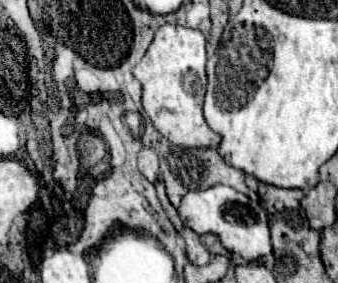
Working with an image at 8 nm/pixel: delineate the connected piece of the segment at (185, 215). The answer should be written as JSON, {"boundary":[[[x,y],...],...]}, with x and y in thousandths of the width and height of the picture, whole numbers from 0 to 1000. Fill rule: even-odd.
{"boundary":[[[627,654],[604,675],[562,675],[538,696],[527,731],[533,774],[586,830],[633,823],[657,852],[657,866],[680,894],[704,894],[734,922],[769,915],[805,894],[799,866],[799,809],[781,724],[757,703],[746,710],[722,682],[675,661],[675,654]]]}

